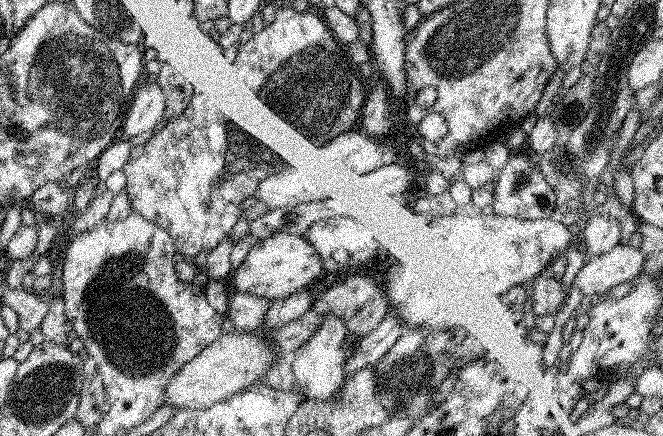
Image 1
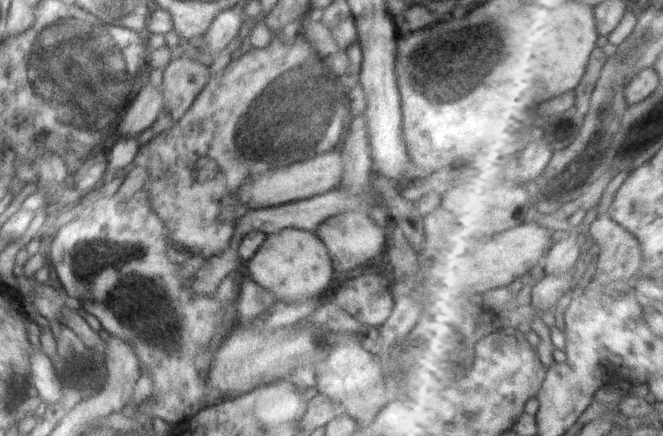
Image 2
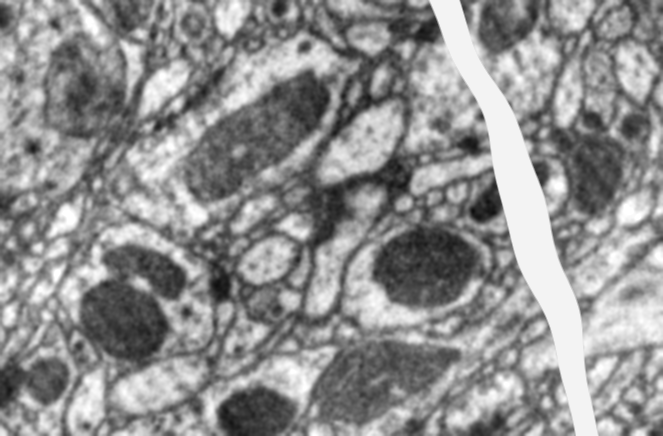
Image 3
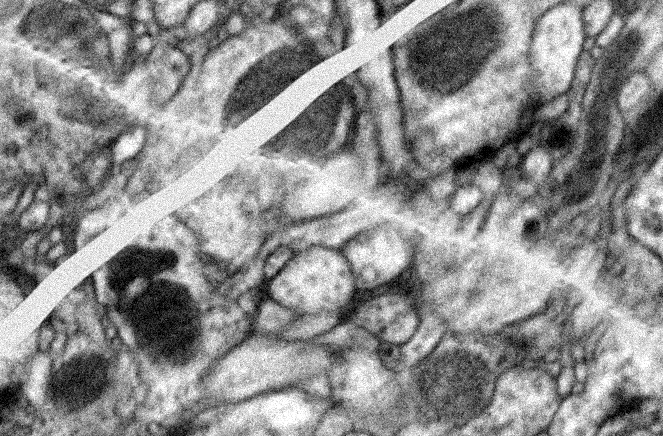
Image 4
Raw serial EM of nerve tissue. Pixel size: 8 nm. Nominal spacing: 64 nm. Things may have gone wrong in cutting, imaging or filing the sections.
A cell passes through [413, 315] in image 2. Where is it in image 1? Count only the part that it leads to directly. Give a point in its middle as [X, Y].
[371, 349]

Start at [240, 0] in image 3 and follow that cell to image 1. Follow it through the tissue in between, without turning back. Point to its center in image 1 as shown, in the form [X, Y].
[242, 5]

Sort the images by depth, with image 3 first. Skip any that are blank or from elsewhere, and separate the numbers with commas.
3, 1, 4, 2

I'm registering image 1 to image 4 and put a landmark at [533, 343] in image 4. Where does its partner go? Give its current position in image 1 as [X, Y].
[531, 309]

